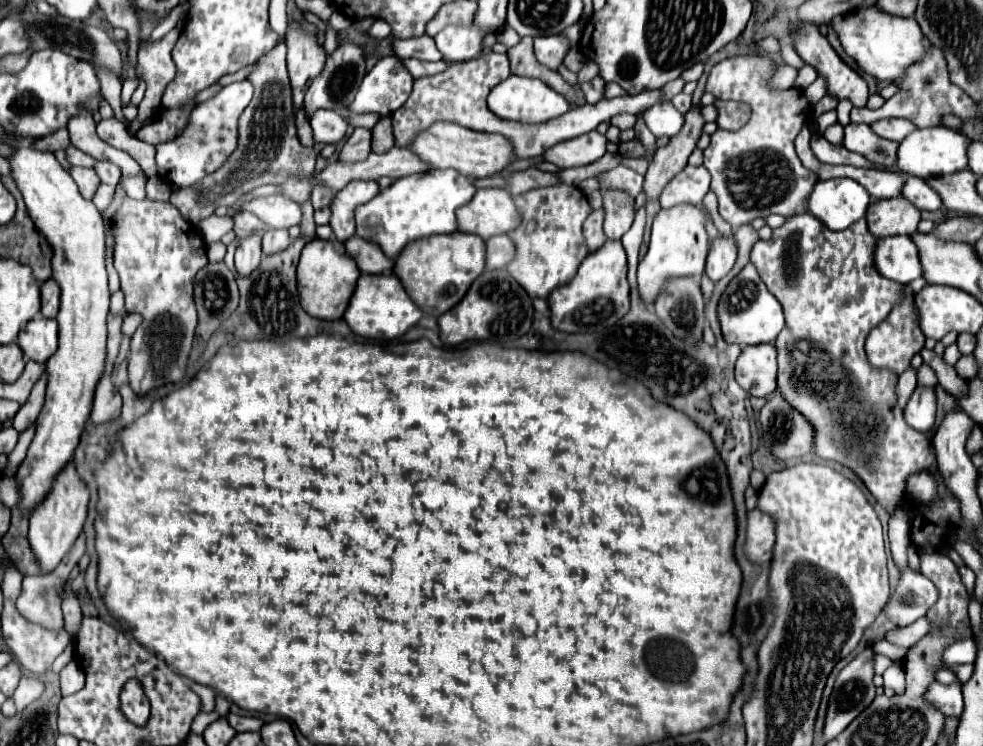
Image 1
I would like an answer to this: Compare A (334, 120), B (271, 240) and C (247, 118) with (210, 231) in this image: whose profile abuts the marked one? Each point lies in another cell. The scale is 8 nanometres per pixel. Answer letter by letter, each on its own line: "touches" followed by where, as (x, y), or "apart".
A: apart
B: apart
C: touches (206, 217)

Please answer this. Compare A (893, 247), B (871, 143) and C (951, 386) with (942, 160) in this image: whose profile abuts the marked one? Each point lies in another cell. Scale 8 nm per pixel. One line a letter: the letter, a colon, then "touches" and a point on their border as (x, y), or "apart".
A: apart
B: touches (896, 154)
C: apart

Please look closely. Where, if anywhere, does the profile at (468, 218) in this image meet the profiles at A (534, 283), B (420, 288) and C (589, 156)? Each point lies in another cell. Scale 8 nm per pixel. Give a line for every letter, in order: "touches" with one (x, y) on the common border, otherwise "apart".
A: touches (519, 212)
B: touches (473, 233)
C: apart

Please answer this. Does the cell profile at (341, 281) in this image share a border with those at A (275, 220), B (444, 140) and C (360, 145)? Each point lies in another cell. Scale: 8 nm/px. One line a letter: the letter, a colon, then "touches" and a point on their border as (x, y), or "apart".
A: apart
B: apart
C: apart

